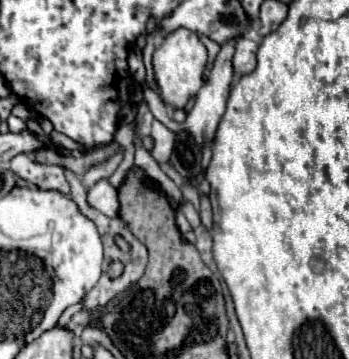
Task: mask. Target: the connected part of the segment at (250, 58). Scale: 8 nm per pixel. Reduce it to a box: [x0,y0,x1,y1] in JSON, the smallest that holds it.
[232,38,258,82]

